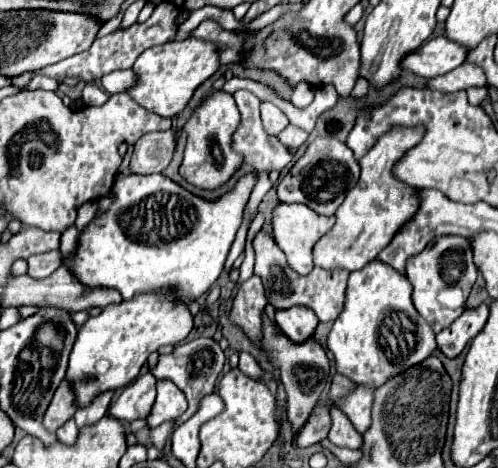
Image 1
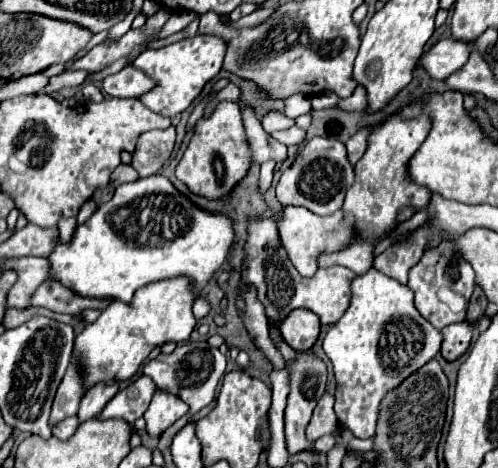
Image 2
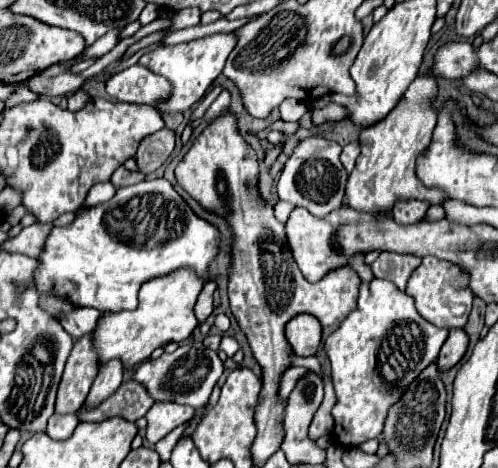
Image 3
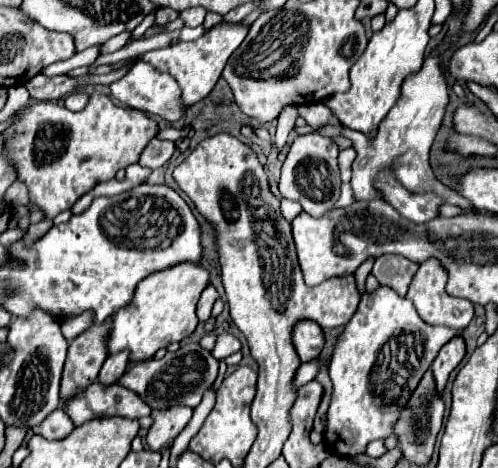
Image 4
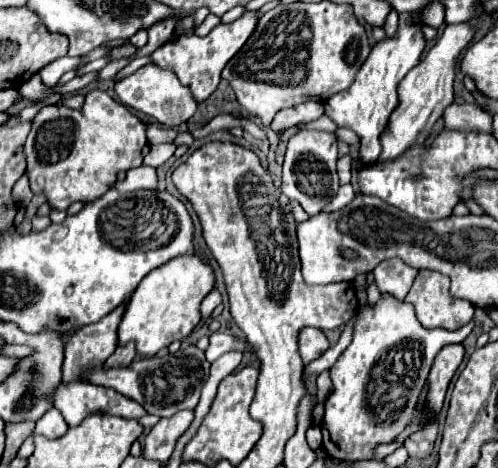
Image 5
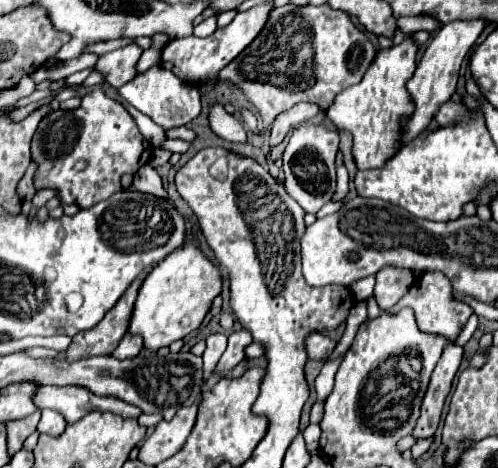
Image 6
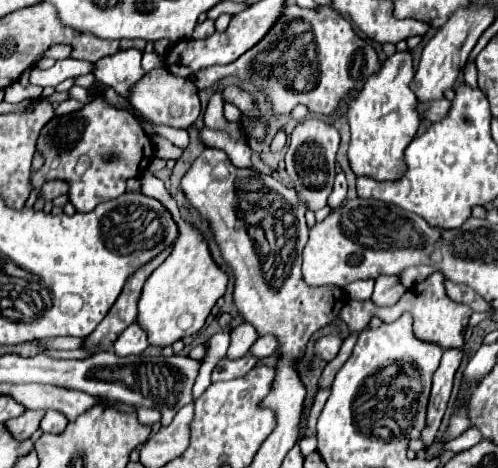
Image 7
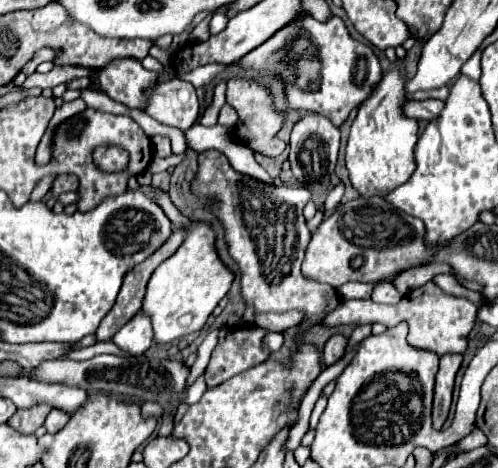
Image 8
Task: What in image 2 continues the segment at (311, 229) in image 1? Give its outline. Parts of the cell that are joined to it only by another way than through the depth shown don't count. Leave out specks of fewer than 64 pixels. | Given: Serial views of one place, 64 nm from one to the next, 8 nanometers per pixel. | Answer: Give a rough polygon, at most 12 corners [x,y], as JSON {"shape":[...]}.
{"shape":[[286,206],[278,234],[294,268],[314,276],[320,252],[352,242],[342,210]]}

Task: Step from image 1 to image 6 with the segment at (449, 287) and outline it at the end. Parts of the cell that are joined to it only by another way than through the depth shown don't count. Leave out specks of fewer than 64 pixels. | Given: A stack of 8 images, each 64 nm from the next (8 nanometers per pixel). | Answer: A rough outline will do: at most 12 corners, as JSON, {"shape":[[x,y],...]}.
{"shape":[[424,272],[390,308],[410,306],[422,332],[454,340],[474,310],[442,272]]}

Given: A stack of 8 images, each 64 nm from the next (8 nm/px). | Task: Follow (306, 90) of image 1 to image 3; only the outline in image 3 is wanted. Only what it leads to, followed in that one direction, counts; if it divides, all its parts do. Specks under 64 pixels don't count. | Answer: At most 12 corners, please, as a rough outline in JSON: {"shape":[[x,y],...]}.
{"shape":[[288,98],[280,104],[282,120],[298,122],[308,104],[296,98]]}

